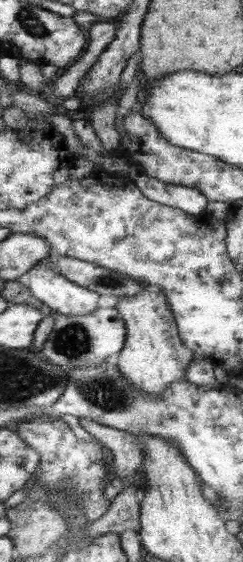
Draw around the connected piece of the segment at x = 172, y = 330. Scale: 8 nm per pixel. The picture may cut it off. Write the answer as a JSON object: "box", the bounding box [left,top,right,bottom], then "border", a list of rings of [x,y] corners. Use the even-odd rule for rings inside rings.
{"box":[115,285,196,398],"border":[[[147,285],[136,296],[120,297],[115,307],[120,311],[128,329],[125,346],[117,357],[118,370],[122,370],[122,374],[134,384],[134,388],[160,398],[164,396],[164,390],[170,389],[174,382],[188,382],[186,370],[196,359],[194,350],[182,341],[176,315],[164,291]]]}

